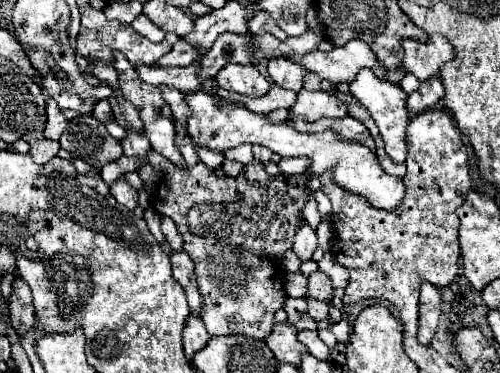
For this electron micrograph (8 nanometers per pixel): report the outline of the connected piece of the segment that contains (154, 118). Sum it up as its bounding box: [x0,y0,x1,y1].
[112,51,184,165]

